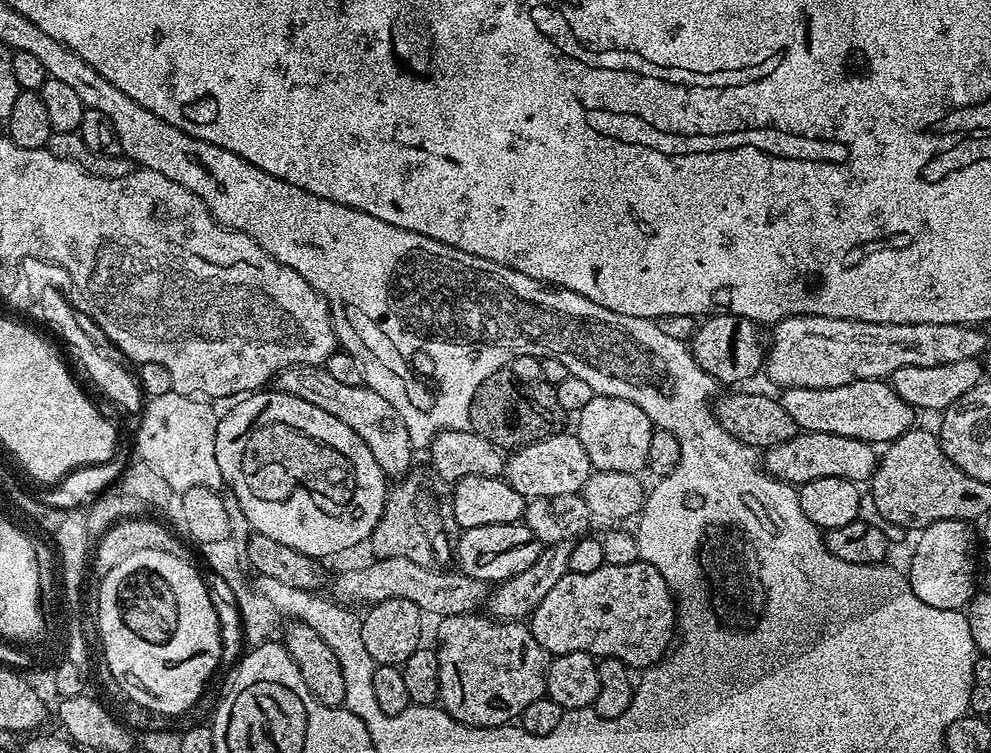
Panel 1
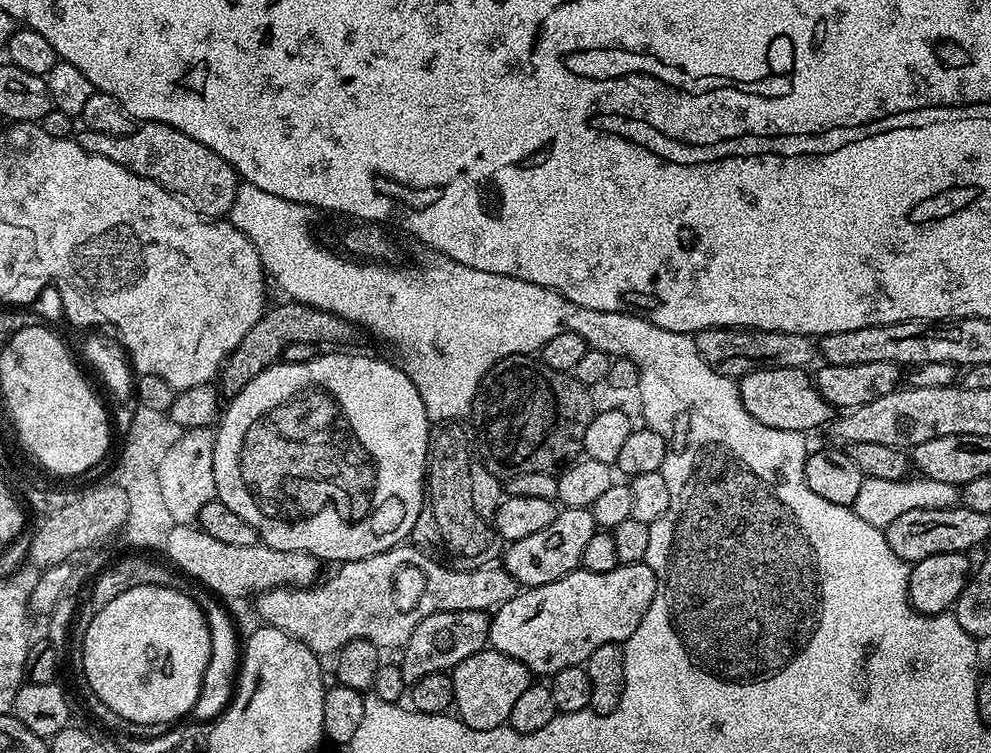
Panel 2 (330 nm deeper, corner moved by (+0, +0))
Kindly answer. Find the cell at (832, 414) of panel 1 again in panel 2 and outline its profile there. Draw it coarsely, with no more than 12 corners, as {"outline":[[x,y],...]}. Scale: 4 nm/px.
{"outline":[[803,368],[739,377],[742,406],[774,430],[808,434],[833,419]]}

